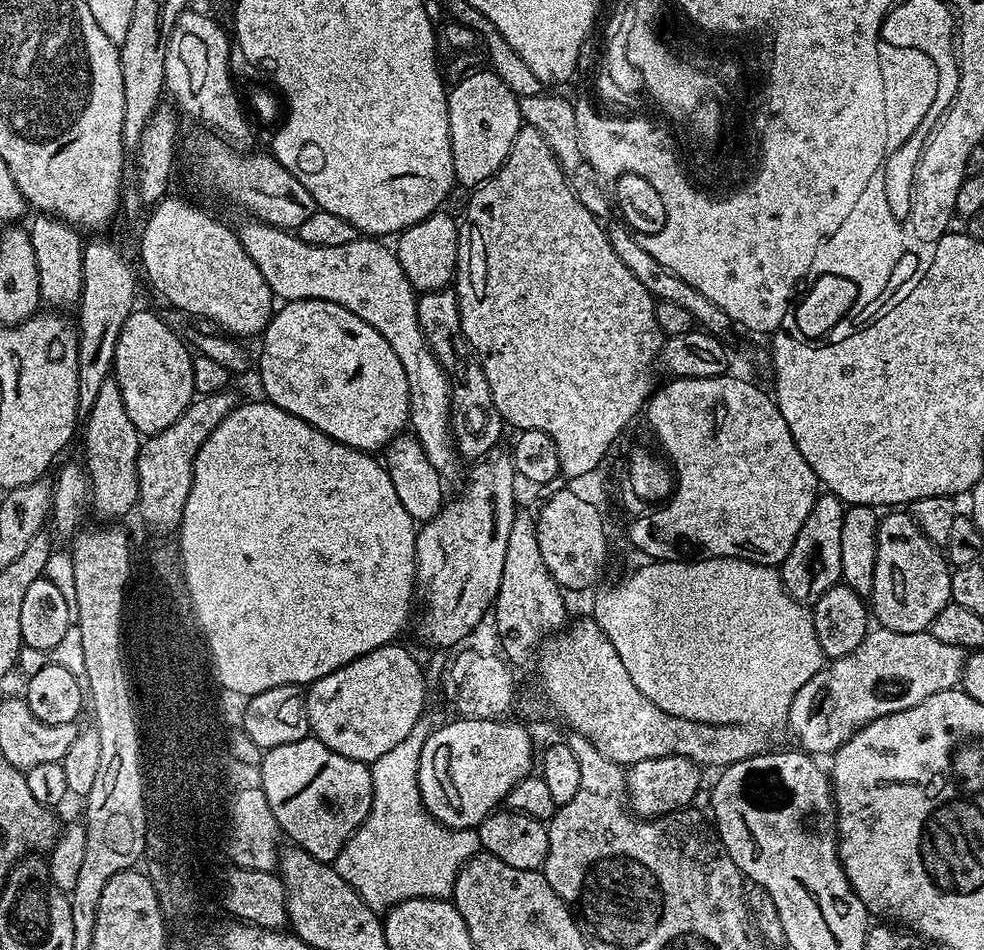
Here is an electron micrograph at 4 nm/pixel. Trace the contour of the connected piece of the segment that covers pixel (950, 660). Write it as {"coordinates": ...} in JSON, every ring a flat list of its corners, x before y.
{"coordinates":[[873,627,858,650,841,660,831,661,827,669,828,697,801,726,799,747,808,754,835,752,871,720,916,706,930,698,930,694,957,687,965,659,965,649,938,642,931,631,898,634,894,630]]}

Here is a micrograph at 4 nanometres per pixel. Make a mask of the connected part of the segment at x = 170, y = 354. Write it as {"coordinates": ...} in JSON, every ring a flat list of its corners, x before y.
{"coordinates":[[134,310,126,318,122,326,122,334,118,334,118,346,114,350,112,371,116,385,120,388,122,402,126,402,126,414,130,414,130,422,145,437,155,436,157,432,166,430,177,420,194,399,194,374,192,373,193,353,189,345,168,325,167,319,155,316,152,312]]}

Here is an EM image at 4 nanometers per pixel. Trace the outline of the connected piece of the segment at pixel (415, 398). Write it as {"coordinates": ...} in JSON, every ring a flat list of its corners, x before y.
{"coordinates":[[255,218,245,219,245,224,238,228,238,235,246,254,262,270,262,278,270,286,273,297,281,301,290,300,325,300,334,302,350,314,358,314,362,322,374,326,386,342,390,342,394,354,398,354,398,362,402,362,402,370,406,370,406,386,408,387,408,424,414,433,417,442,426,450,426,458,430,458,430,466,438,470,438,474,445,481,452,480,460,472,462,457,456,450,455,441,452,438,452,407,450,398,452,389,448,385,448,376,442,370,438,358,430,350,422,330,418,326,418,310,416,302,417,293,412,287,412,283,406,278,402,266,398,262,395,251,388,248,387,243,376,238,357,238,346,242,342,246,310,246,300,240,299,235,283,228,275,228,269,224]]}

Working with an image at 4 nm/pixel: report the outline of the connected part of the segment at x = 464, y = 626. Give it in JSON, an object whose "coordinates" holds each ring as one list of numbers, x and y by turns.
{"coordinates":[[507,447,491,448,483,458,477,459,472,468,472,481,461,496,447,501,433,520,423,521,416,533,416,586,419,599,424,599,424,617,416,632,436,648,463,645,463,640,479,626,484,615,496,603,498,586,502,582,502,562,506,562,506,541,518,511,516,484,518,477]]}

